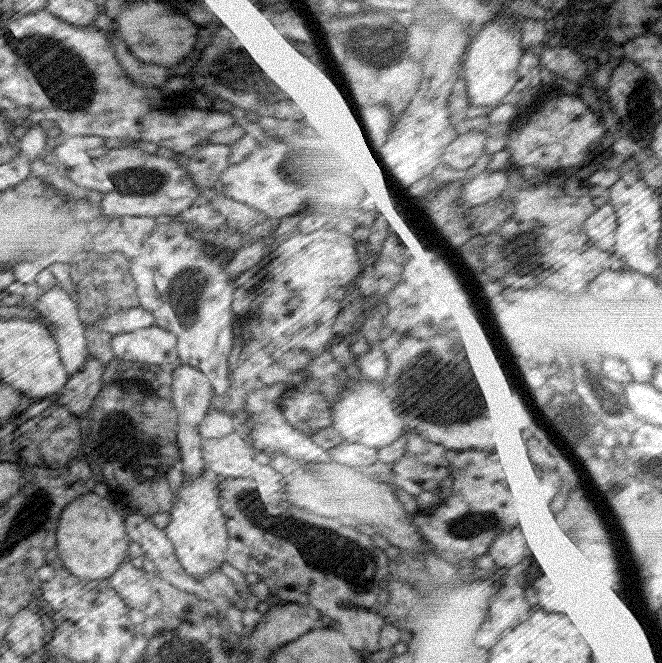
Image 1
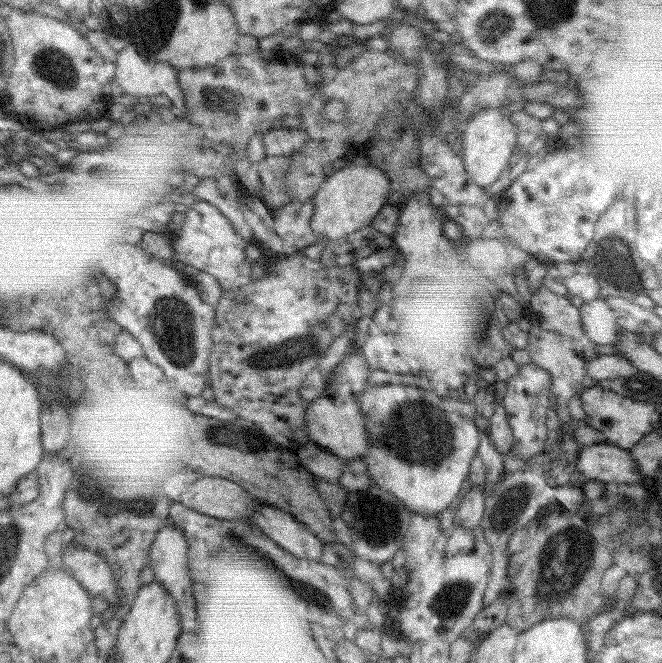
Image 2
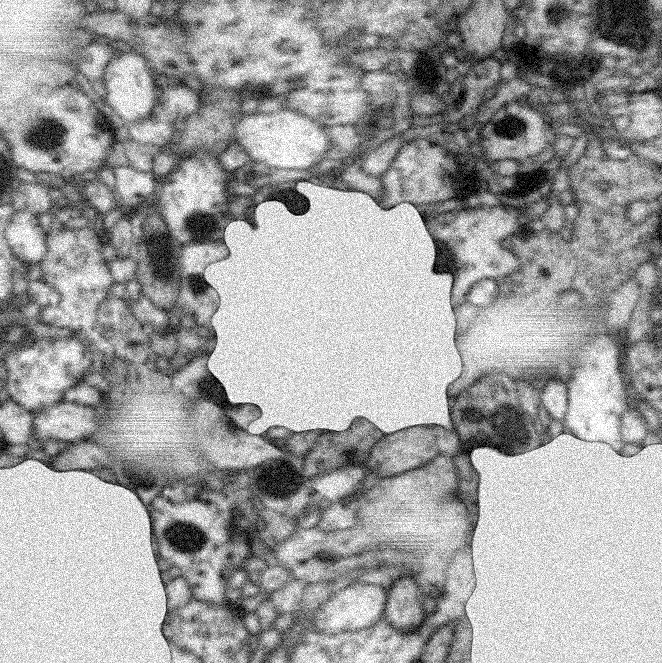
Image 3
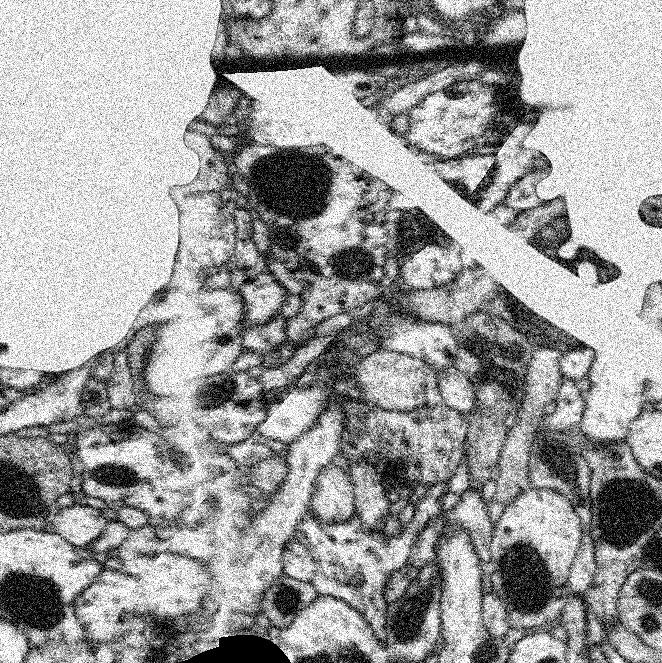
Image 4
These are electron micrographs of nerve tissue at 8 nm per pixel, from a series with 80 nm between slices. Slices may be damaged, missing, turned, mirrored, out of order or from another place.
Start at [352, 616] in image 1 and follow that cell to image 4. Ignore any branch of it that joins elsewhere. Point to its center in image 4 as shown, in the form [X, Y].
[335, 497]

